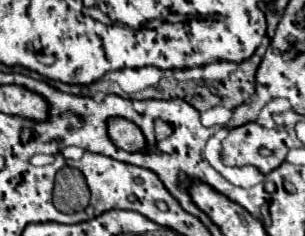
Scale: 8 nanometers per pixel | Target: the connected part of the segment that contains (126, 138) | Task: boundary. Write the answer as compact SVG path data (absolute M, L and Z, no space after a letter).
M120 117L108 119L108 135L116 147L120 147L128 153L144 151L148 147L142 129L126 119L120 119Z

